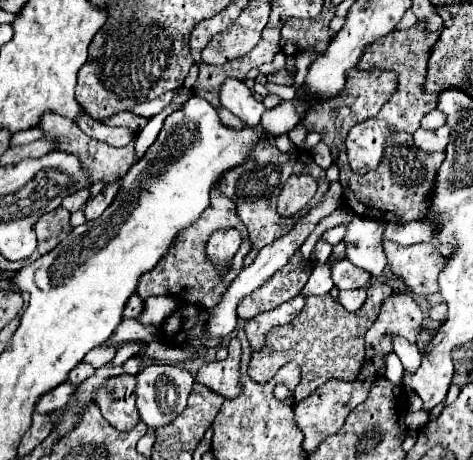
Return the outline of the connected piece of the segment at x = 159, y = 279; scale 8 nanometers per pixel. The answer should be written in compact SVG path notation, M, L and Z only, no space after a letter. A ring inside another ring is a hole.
M214 188L212 204L208 206L208 212L204 212L204 216L200 216L200 220L196 220L196 224L192 224L192 228L186 228L184 232L180 232L180 236L176 236L176 244L172 246L172 250L168 250L166 256L160 258L160 264L156 264L156 268L152 272L144 272L144 276L140 276L136 294L142 298L172 296L172 298L178 298L178 300L184 300L190 304L198 304L198 306L202 304L202 308L212 310L222 300L228 284L232 284L236 274L245 267L244 258L251 251L251 246L252 244L248 240L248 230L244 228L240 216L236 214L236 204L232 204L232 200L228 200L218 188ZM220 228L238 228L242 232L240 250L232 260L232 270L224 278L218 278L218 274L214 272L214 266L210 262L202 262L202 252L206 246L206 240L210 238L212 232L216 232Z

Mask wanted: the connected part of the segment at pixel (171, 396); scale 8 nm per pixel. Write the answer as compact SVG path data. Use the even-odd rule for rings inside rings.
M150 364L150 366L144 366L136 374L136 378L138 378L136 408L138 408L140 420L150 430L156 430L160 426L172 424L172 420L176 416L180 416L180 412L186 408L186 400L188 400L188 394L192 390L192 384L194 384L192 374L188 370L184 370L182 366L170 366L170 364L158 366L158 364Z

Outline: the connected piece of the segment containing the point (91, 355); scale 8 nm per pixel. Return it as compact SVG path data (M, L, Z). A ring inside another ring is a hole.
M94 348L92 352L88 352L88 356L84 356L84 362L92 364L94 368L100 368L104 364L108 364L112 358L116 356L116 348Z

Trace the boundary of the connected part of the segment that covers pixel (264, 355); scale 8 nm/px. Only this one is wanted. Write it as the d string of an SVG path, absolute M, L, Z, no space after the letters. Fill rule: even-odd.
M372 282L368 286L368 300L358 312L348 312L340 302L332 300L330 294L308 296L304 310L286 326L274 326L266 332L264 350L252 354L248 374L256 382L268 382L286 362L296 362L302 368L302 380L296 386L296 402L310 396L324 382L338 378L344 382L356 380L364 364L364 334L374 324L382 302L394 290L388 284Z

